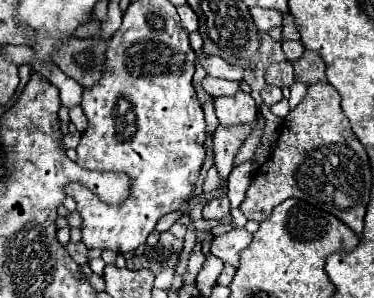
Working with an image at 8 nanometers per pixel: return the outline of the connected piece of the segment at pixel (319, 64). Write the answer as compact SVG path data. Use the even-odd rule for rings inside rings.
M304 50L304 54L292 66L294 66L296 80L300 80L300 82L306 82L306 84L326 82L326 64L312 50Z

